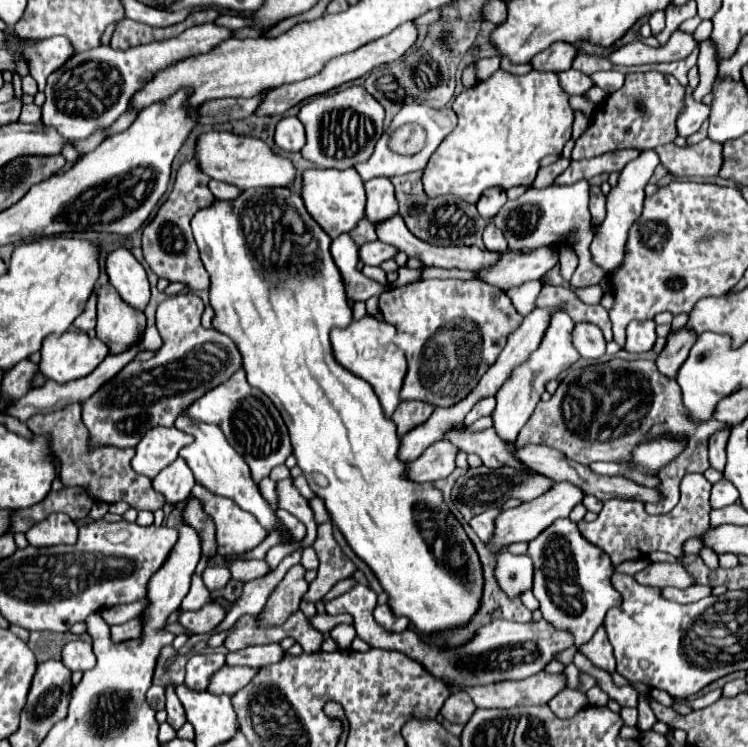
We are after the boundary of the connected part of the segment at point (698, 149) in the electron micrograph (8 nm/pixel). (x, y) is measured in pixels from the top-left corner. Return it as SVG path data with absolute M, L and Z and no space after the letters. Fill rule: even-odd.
M710 138L694 146L676 146L664 144L656 148L660 162L674 176L716 176L722 166L722 144L712 142Z

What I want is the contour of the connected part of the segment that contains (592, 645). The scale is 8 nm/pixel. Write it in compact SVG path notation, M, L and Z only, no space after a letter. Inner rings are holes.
M600 628L600 630L596 632L596 636L594 636L588 644L584 644L584 646L580 648L580 652L592 662L592 666L596 666L596 668L600 668L600 670L606 670L608 674L612 674L612 672L616 670L612 646L610 646L610 642L608 642L608 638L606 638L604 628Z

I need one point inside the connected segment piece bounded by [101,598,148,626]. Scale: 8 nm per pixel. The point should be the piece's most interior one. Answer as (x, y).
(119, 614)

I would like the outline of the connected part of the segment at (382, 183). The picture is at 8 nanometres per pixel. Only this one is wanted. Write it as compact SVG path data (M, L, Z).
M372 178L368 182L364 182L366 186L366 196L368 196L368 204L366 204L366 218L372 224L378 224L394 214L398 214L398 202L394 196L394 186L390 182L390 178Z

